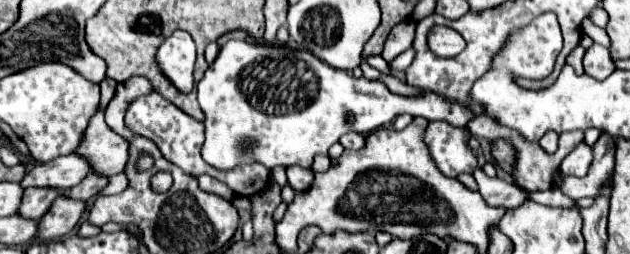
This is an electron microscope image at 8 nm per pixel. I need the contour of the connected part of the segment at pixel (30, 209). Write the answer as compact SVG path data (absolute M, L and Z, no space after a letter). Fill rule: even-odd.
M40 187L24 189L24 197L18 207L18 215L36 221L50 209L52 201L58 195L60 195L60 189L40 189Z

